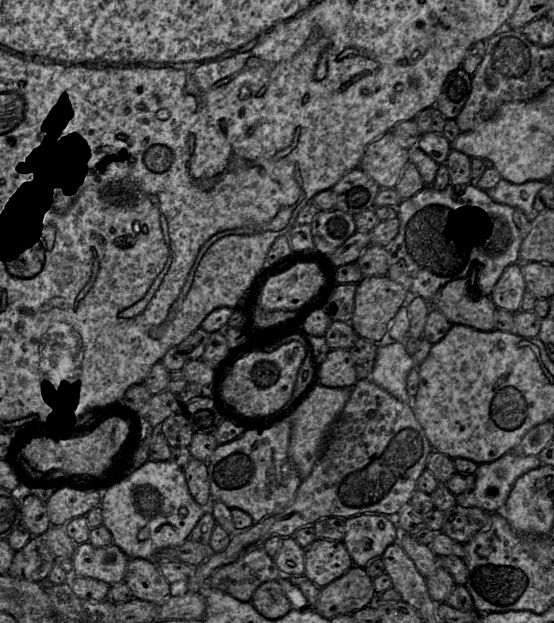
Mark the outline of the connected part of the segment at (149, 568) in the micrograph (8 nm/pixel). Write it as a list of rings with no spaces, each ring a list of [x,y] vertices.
[[[128,559],[124,583],[133,597],[161,604],[171,595],[171,586],[152,559]]]

